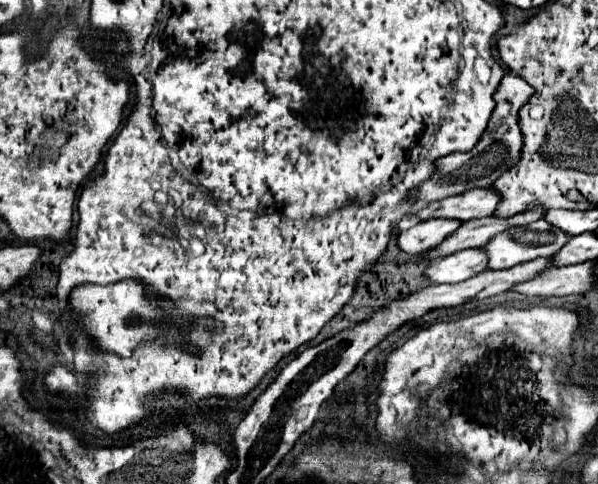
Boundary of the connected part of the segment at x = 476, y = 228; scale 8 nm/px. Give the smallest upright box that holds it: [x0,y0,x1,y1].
[429,210,547,260]

